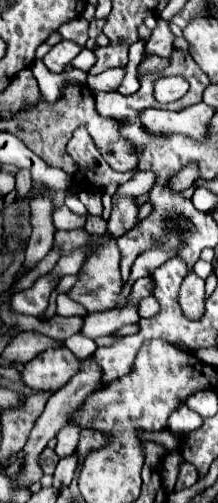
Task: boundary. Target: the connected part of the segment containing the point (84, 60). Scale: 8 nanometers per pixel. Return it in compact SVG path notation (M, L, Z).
M84 48L74 60L72 60L72 66L74 68L80 68L80 70L90 70L90 66L94 64L94 54L92 54L92 50L88 50L88 48Z

